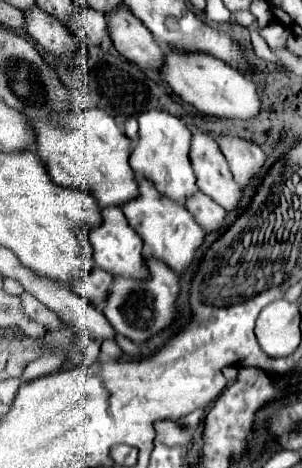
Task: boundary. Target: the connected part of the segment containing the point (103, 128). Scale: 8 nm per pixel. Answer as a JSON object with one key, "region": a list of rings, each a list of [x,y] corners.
{"region":[[[93,107],[81,113],[55,113],[45,121],[31,121],[31,125],[37,131],[35,153],[45,161],[49,177],[57,185],[91,193],[101,209],[121,207],[139,197],[137,175],[129,165],[131,141],[103,109]]]}

